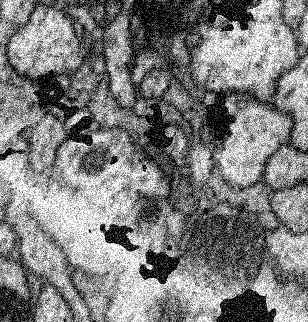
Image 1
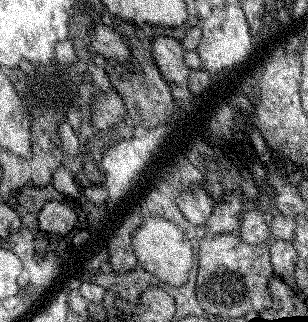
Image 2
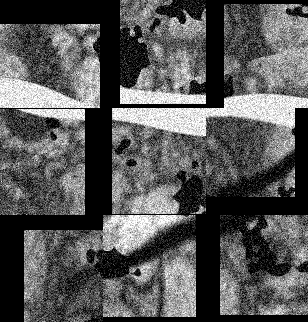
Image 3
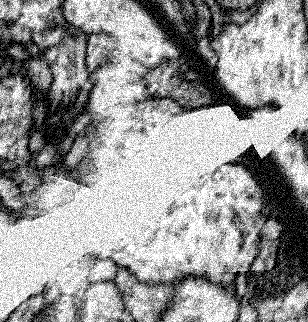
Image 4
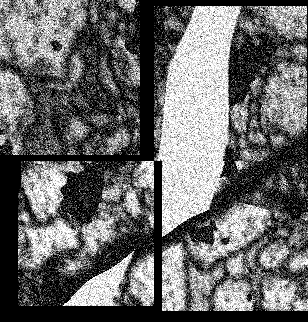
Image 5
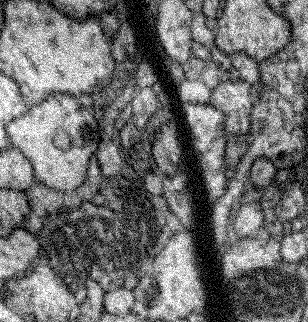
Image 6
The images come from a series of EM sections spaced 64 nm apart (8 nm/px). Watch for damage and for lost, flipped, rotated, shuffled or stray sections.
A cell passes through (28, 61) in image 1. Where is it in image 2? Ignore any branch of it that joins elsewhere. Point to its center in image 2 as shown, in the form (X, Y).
(227, 40)

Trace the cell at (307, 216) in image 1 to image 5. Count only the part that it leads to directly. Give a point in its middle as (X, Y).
(45, 191)

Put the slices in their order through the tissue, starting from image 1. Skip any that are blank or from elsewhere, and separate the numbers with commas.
1, 6, 4, 5, 3, 2

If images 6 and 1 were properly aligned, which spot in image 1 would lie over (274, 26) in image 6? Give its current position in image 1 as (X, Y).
(24, 48)

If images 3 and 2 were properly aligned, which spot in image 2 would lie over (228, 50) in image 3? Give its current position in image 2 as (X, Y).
(107, 16)

